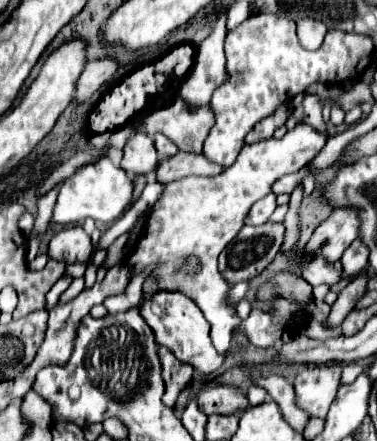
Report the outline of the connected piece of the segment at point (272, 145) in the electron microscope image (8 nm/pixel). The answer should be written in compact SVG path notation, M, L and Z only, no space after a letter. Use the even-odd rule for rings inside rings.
M296 125L282 139L270 137L266 141L244 145L236 163L216 177L184 177L176 183L168 183L162 197L150 209L146 227L138 237L136 247L126 257L126 263L132 267L132 275L150 263L160 263L160 267L148 275L142 287L144 297L152 295L156 289L184 291L202 309L206 321L210 323L210 337L216 351L220 355L228 353L232 329L240 323L240 319L236 317L234 307L226 303L226 291L230 287L218 273L218 255L232 241L232 237L238 235L250 207L270 193L272 183L286 173L300 171L322 151L326 141L328 135L322 135L308 125ZM186 257L198 257L200 267L196 273L180 271ZM156 277L160 277L160 283L154 283Z

